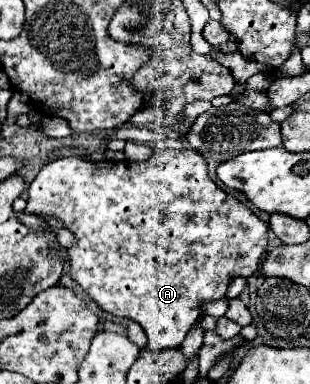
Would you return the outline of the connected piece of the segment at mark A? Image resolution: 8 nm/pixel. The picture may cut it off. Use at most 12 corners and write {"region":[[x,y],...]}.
{"region":[[191,148],[57,158],[29,214],[71,278],[179,348],[269,252]]}

